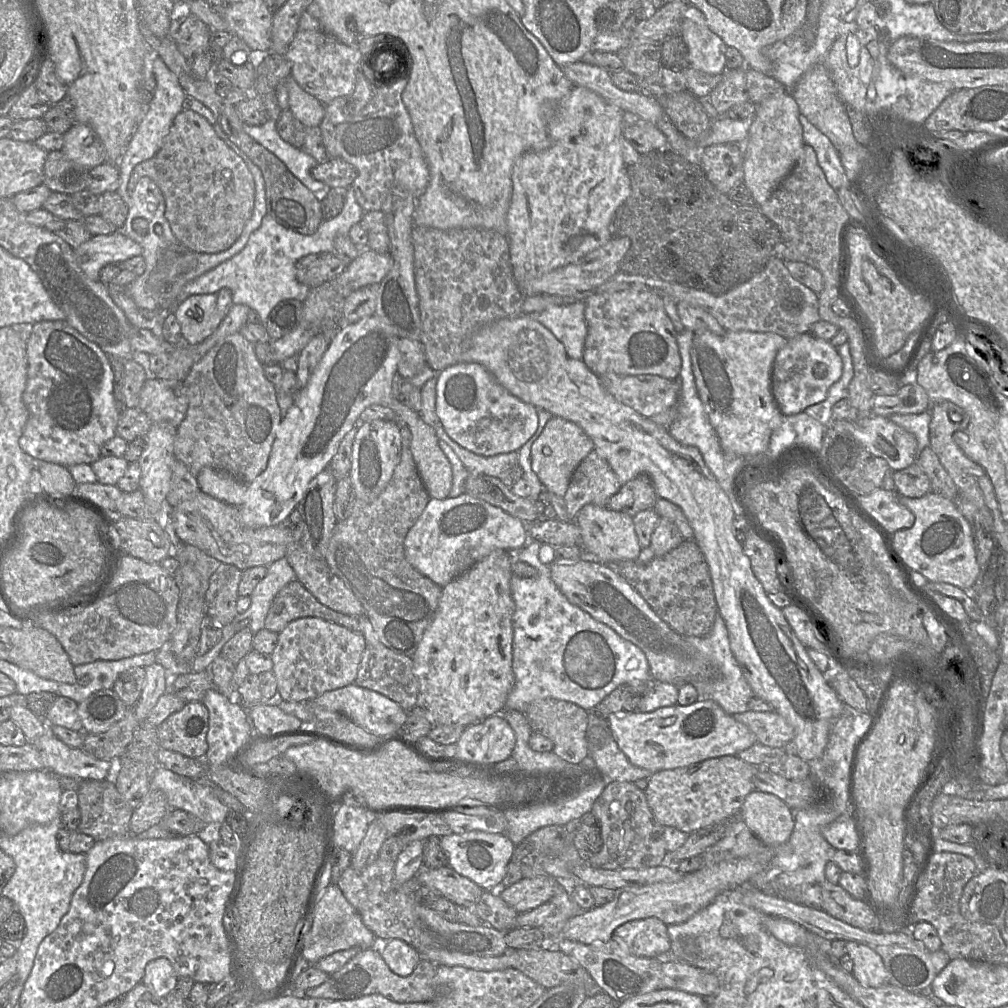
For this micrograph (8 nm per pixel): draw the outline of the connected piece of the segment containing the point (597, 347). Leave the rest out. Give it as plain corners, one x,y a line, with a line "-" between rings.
625,290
592,293
584,303
587,336
583,362
594,374
650,374
679,380
681,356
678,333
665,312
662,297
652,292

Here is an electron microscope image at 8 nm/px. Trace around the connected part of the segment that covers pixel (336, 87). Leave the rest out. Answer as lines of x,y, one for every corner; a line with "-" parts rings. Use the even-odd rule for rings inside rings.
322,30
297,31
285,57
292,63
291,77
305,92
324,105
354,92
363,58
357,45
346,45

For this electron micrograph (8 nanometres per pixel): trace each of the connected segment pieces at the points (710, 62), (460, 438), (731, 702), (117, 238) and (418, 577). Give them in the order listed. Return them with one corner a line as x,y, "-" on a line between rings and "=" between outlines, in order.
695,6
686,10
680,35
688,48
690,67
708,74
726,71
727,45
707,26
704,14
=
458,363
439,372
436,378
436,414
448,436
461,447
478,455
494,456
518,451
536,432
536,407
512,395
483,365
=
719,612
716,614
713,629
707,636
689,636
686,637
686,641
715,666
714,678
709,681
691,683
699,694
699,700
712,700
731,716
749,711
748,702
754,696
754,693
732,654
727,627
=
116,231
109,235
92,236
88,241
74,249
78,263
85,275
93,280
100,280
101,269
109,263
122,263
127,259
142,254
142,247
=
402,448
400,461
383,492
372,502
355,499
349,516
337,522
324,561
355,594
365,609
379,641
395,653
412,657
425,630
434,619
442,587
421,574
406,559
404,539
429,502
430,496
420,478
410,448

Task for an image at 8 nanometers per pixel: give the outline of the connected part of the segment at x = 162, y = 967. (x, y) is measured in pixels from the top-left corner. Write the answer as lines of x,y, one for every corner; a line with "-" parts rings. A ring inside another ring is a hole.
165,957
150,961
145,967
142,982
157,996
167,997
176,989
177,975
172,963

